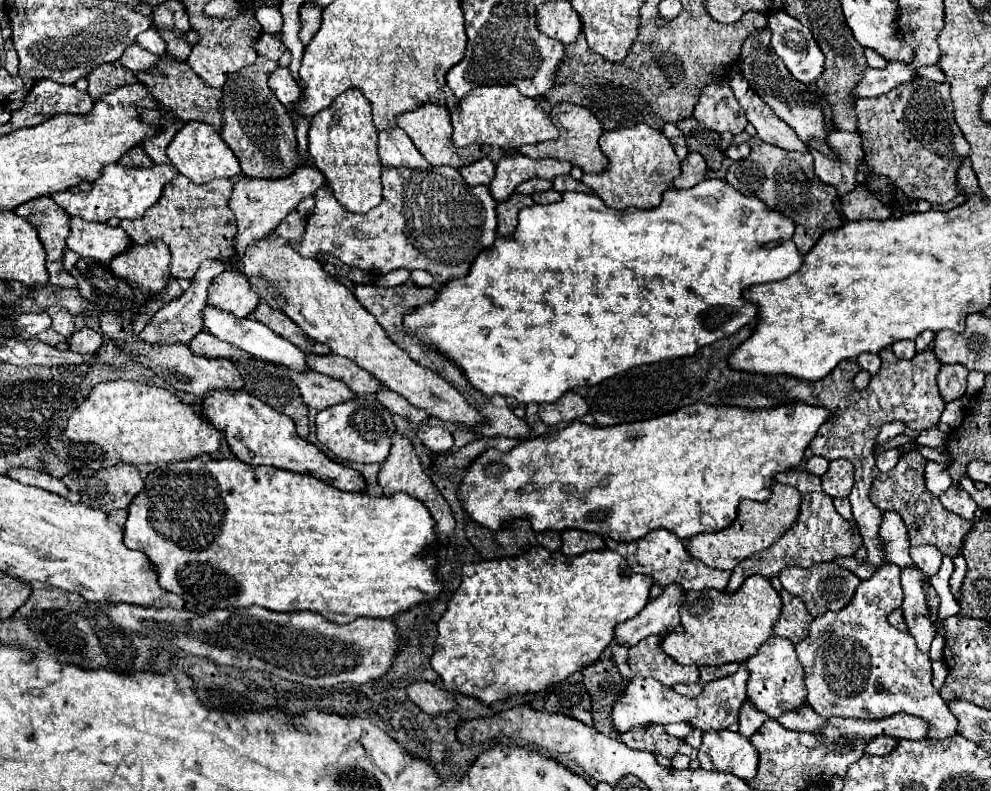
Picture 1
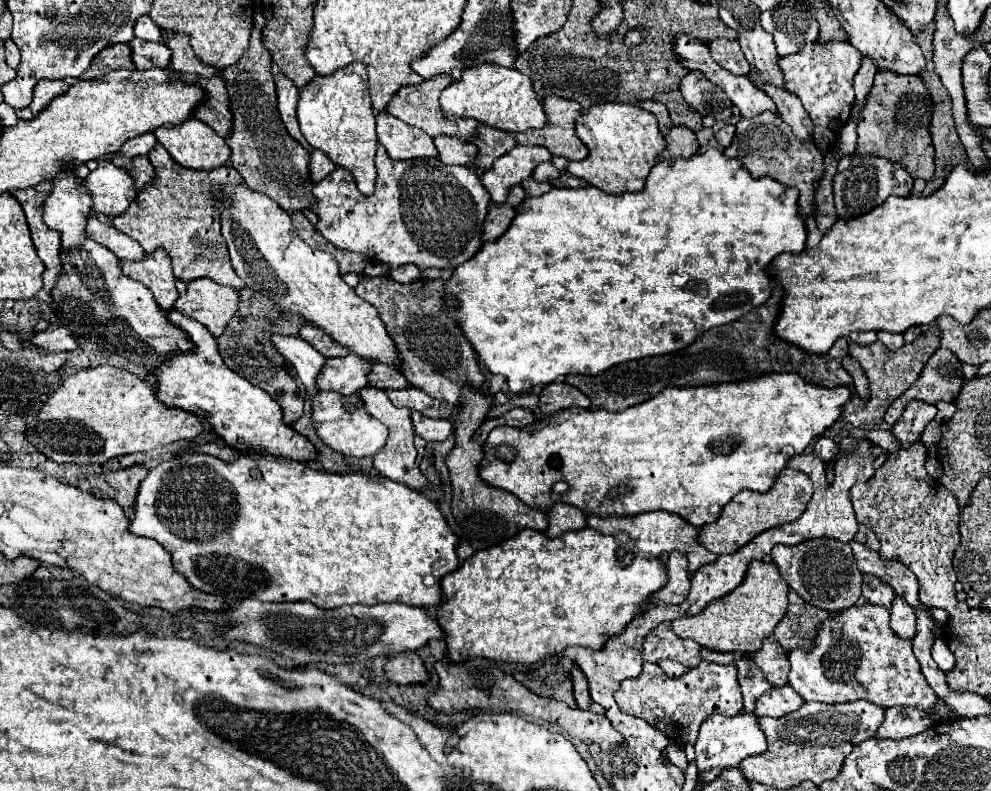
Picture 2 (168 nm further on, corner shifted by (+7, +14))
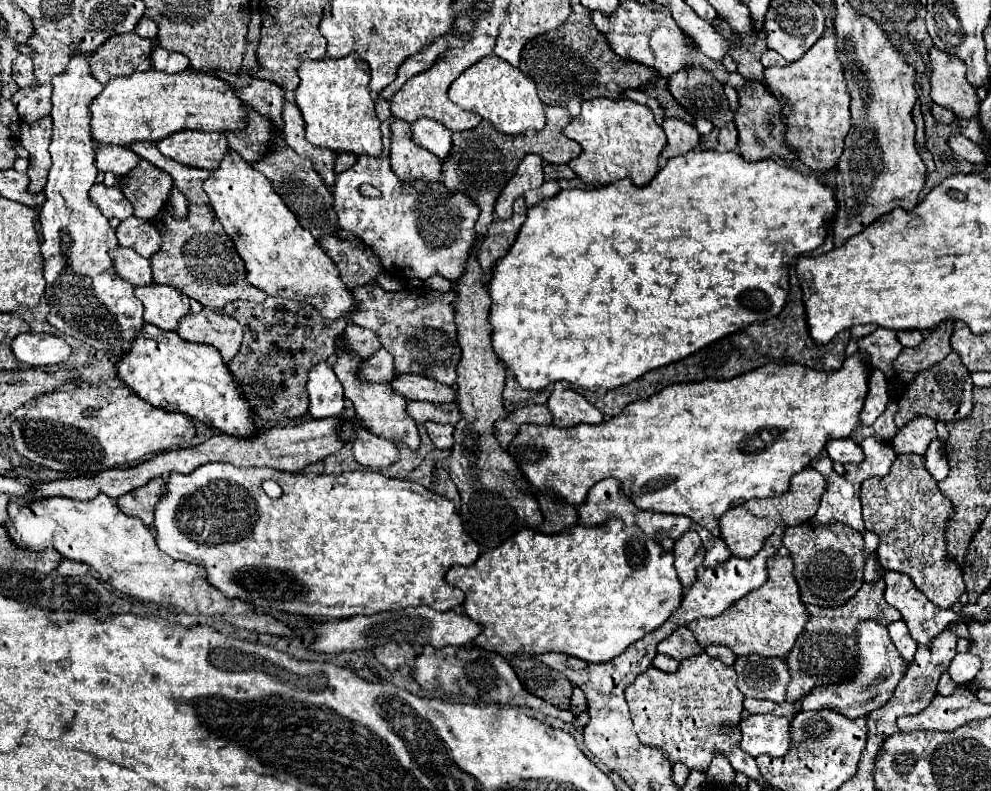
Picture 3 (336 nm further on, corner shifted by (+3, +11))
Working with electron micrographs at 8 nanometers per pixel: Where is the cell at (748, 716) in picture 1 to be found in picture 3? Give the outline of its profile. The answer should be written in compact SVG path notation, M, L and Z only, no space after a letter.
M752 653L738 657L734 669L738 673L736 687L744 693L744 697L770 699L774 703L786 701L786 685L790 681L786 659Z

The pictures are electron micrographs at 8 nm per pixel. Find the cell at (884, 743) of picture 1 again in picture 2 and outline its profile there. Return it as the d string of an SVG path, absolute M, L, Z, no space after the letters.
M942 702L936 704L934 714L924 714L922 710L898 706L898 708L888 710L888 718L882 722L882 726L878 728L874 738L878 738L878 740L882 740L882 738L900 740L906 736L914 736L914 734L926 730L928 726L934 726L934 722L940 722L946 718L948 718L948 710L944 710Z

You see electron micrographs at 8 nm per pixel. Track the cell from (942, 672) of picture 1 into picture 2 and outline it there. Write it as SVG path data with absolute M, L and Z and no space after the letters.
M938 638L936 642L934 642L934 646L932 646L932 658L934 658L934 662L946 672L946 670L952 670L952 666L954 666L954 656L950 654L950 648L942 642L942 638Z

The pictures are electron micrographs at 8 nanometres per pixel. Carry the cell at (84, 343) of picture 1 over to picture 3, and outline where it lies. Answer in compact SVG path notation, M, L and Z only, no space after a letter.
M20 333L20 337L12 339L10 349L18 363L26 363L32 367L56 365L70 357L68 343L48 333Z

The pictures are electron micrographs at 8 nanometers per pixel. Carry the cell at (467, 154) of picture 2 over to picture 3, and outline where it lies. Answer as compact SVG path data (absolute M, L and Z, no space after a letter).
M422 117L410 125L412 131L412 141L420 145L422 149L428 149L436 157L446 157L448 149L452 149L452 139L450 139L450 129L446 129L442 123Z

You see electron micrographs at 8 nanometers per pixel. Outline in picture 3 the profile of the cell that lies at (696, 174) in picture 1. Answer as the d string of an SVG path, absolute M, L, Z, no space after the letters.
M674 117L666 119L662 123L662 129L668 135L668 145L662 151L664 159L684 155L684 153L692 151L700 141L700 133L696 131L696 127L686 123L686 121L682 121L682 119L674 119Z

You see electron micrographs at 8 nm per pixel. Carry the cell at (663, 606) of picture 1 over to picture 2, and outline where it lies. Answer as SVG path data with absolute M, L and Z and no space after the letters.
M670 554L666 568L668 568L668 582L664 588L660 588L656 594L652 594L650 604L680 604L684 602L690 586L690 574L686 572L686 560L684 554Z

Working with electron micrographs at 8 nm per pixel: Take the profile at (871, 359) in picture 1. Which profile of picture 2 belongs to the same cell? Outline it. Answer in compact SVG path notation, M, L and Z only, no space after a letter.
M854 332L854 334L850 334L850 340L860 346L870 346L878 338L876 338L876 332Z

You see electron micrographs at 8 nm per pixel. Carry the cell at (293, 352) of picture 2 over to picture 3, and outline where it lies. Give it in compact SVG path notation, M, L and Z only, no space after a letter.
M328 363L312 367L308 379L308 393L310 393L308 413L314 419L334 417L344 411L344 389Z

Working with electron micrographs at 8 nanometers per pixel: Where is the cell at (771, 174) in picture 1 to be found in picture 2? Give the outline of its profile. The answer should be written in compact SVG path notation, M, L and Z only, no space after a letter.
M766 112L766 114L760 114L752 120L742 118L736 124L734 140L724 150L724 156L740 160L740 164L744 164L744 168L750 172L752 178L768 176L768 178L780 182L782 186L798 188L798 192L800 192L800 196L798 196L800 218L806 224L812 224L816 220L814 192L816 192L816 184L820 182L820 178L824 176L824 170L826 170L824 156L812 144L796 140L790 126L784 120L780 120L780 116Z

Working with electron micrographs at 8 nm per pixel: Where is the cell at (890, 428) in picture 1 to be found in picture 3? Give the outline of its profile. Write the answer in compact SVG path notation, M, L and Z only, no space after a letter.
M950 353L944 361L936 363L930 369L920 371L912 383L906 387L906 391L900 395L898 413L896 413L896 427L902 429L906 423L910 423L914 417L924 415L934 421L952 423L962 421L972 413L972 379L968 369L964 369L958 353Z

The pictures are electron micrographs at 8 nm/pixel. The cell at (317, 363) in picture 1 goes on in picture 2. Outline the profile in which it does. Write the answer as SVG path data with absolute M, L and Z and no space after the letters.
M372 362L370 372L366 376L368 376L368 384L370 386L382 388L382 390L384 388L392 388L392 390L400 388L402 390L402 388L408 386L408 380L406 380L406 376L402 372L398 372L392 366L384 366L380 362Z

